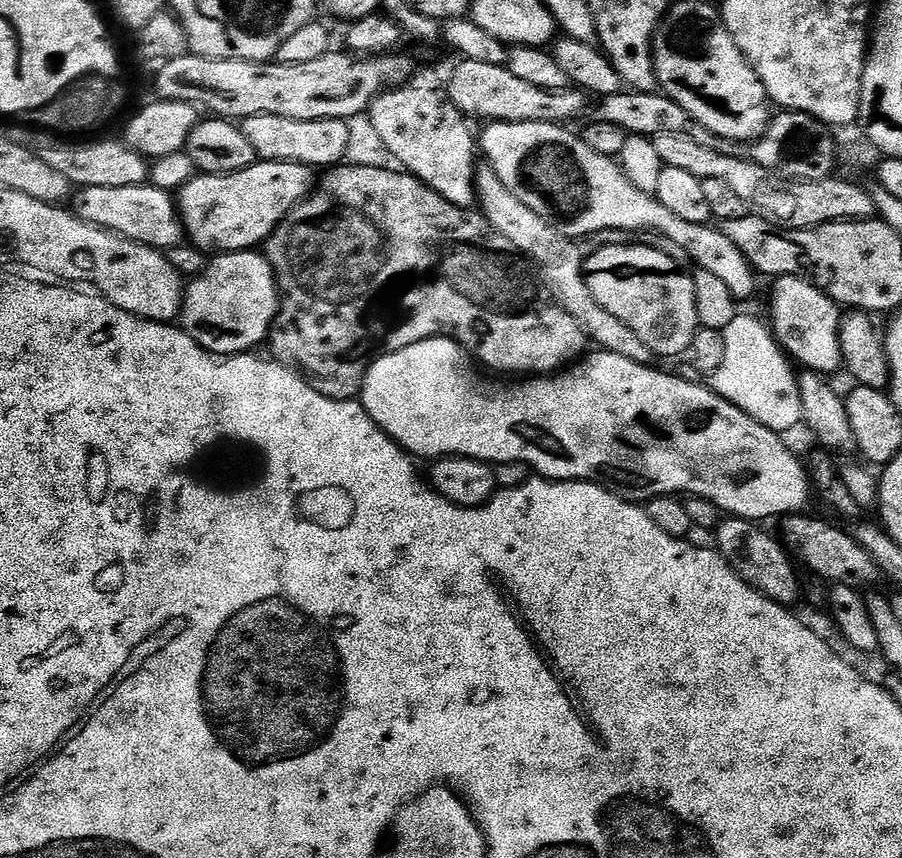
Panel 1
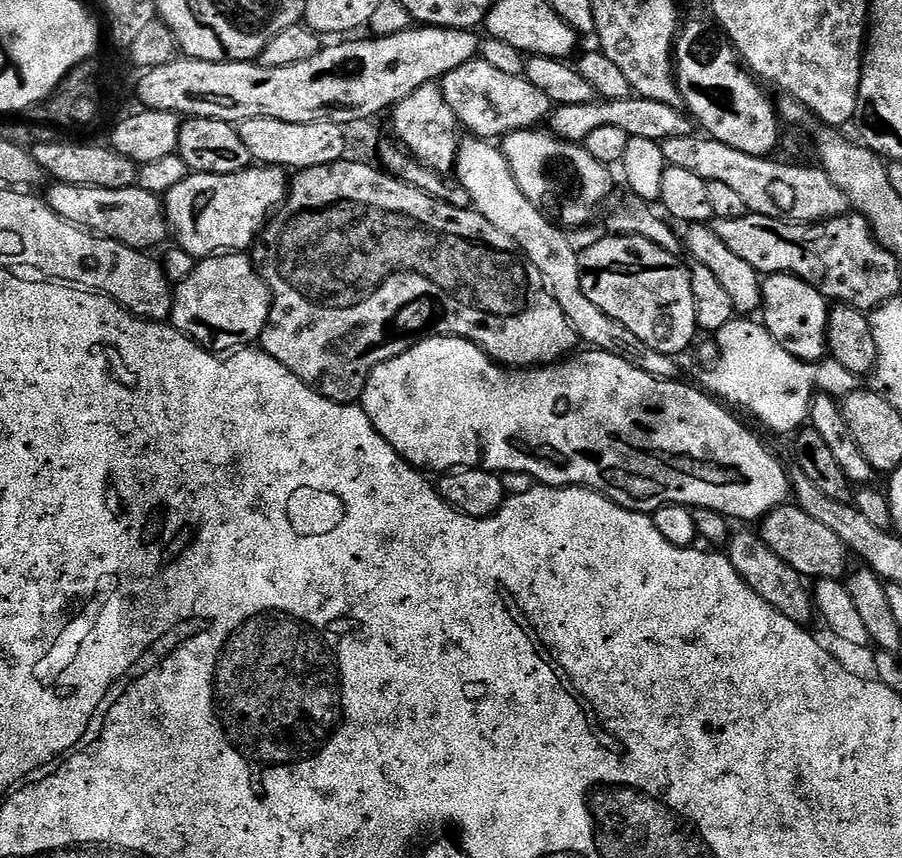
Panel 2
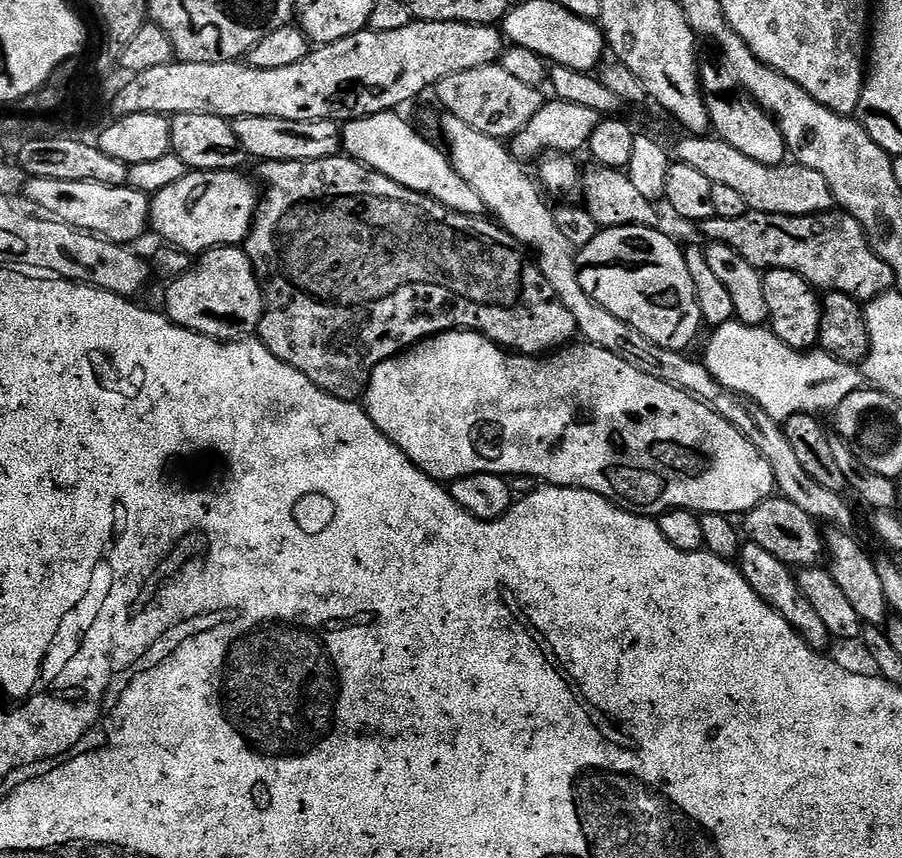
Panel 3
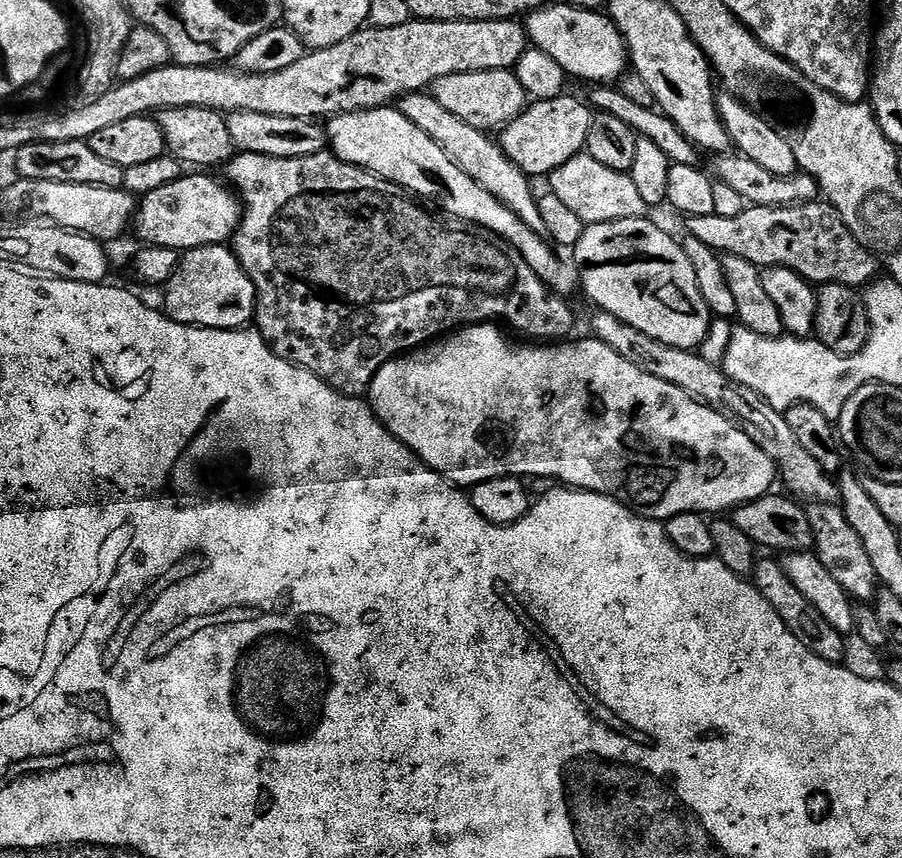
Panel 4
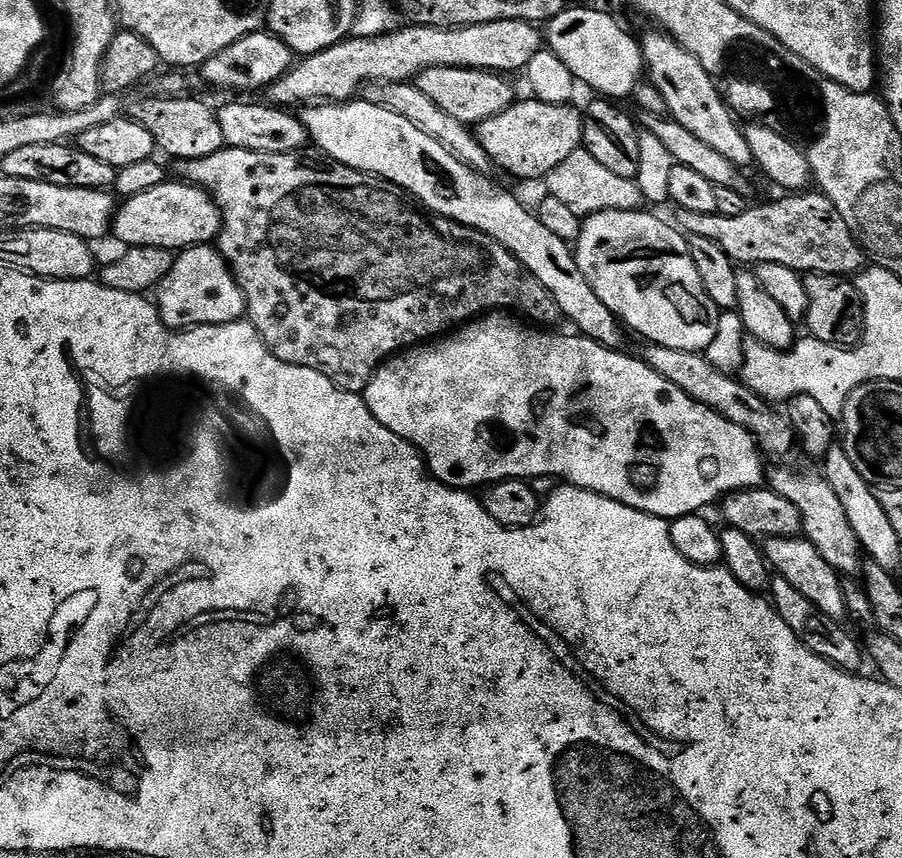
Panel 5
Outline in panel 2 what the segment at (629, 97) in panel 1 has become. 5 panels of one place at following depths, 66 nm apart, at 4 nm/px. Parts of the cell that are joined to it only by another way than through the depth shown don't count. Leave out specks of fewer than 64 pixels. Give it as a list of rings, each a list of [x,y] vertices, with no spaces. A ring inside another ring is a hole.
[[[635,94],[621,100],[597,98],[578,106],[562,104],[550,117],[550,128],[554,135],[559,140],[569,140],[572,144],[583,145],[584,140],[590,138],[590,133],[593,130],[599,130],[601,126],[618,126],[618,130],[626,130],[629,137],[650,138],[657,142],[690,136],[694,132],[694,121],[691,115],[685,114],[677,105],[658,102]]]

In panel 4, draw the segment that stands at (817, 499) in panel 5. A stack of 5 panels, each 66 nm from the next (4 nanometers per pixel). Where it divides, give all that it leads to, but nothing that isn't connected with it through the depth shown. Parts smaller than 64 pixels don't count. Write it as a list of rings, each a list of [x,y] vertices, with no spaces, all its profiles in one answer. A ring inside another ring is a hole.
[[[812,502],[807,505],[806,511],[810,518],[814,551],[822,566],[826,566],[826,570],[837,580],[838,586],[842,586],[842,590],[846,590],[853,601],[875,601],[880,580],[874,574],[874,566],[866,554],[866,546],[862,546],[862,538],[858,538],[854,526],[846,522],[843,508],[836,504]]]

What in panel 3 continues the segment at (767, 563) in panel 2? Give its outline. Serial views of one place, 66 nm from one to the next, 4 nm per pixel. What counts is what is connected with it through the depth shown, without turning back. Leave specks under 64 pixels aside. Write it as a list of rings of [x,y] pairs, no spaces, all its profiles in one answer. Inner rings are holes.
[[[751,542],[745,543],[741,547],[738,567],[746,578],[746,582],[750,582],[750,586],[758,594],[758,598],[762,598],[773,610],[782,614],[782,618],[786,618],[786,622],[790,622],[792,629],[809,646],[817,650],[827,649],[826,646],[830,643],[830,637],[826,625],[822,623],[822,618],[818,618],[814,606],[810,606],[810,602],[806,602],[806,594],[802,594],[800,581],[793,569],[782,562],[778,562],[778,558],[774,558],[774,554],[770,554],[770,550],[762,550],[762,546]]]

